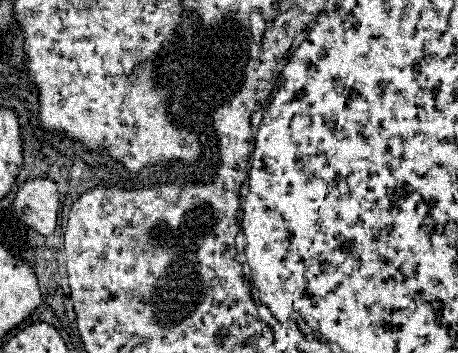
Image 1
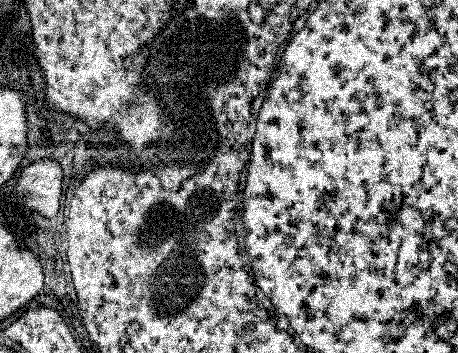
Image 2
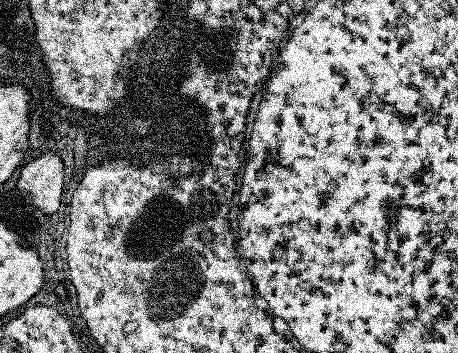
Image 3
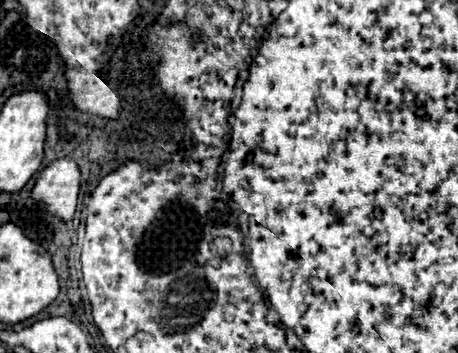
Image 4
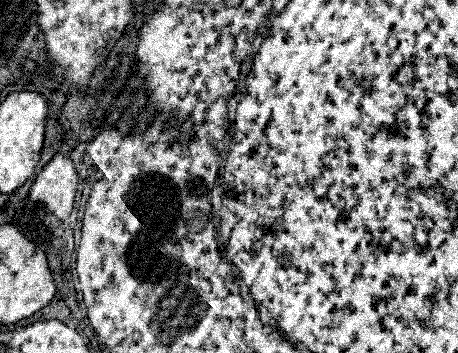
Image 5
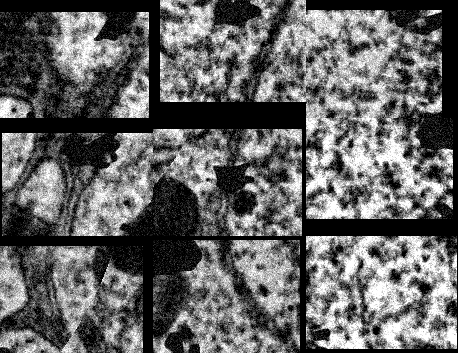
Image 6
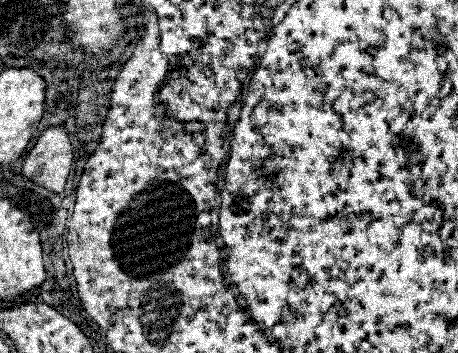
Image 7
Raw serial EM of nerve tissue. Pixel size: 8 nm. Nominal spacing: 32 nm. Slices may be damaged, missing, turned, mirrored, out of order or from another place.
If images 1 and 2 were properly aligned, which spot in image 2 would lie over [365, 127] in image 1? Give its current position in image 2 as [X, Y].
[362, 140]

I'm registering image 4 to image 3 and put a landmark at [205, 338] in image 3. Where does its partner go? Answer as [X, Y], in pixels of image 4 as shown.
[220, 349]

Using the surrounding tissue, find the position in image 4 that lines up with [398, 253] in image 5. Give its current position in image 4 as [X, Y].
[393, 256]

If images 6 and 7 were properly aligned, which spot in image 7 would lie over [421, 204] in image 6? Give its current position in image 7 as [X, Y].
[420, 233]

